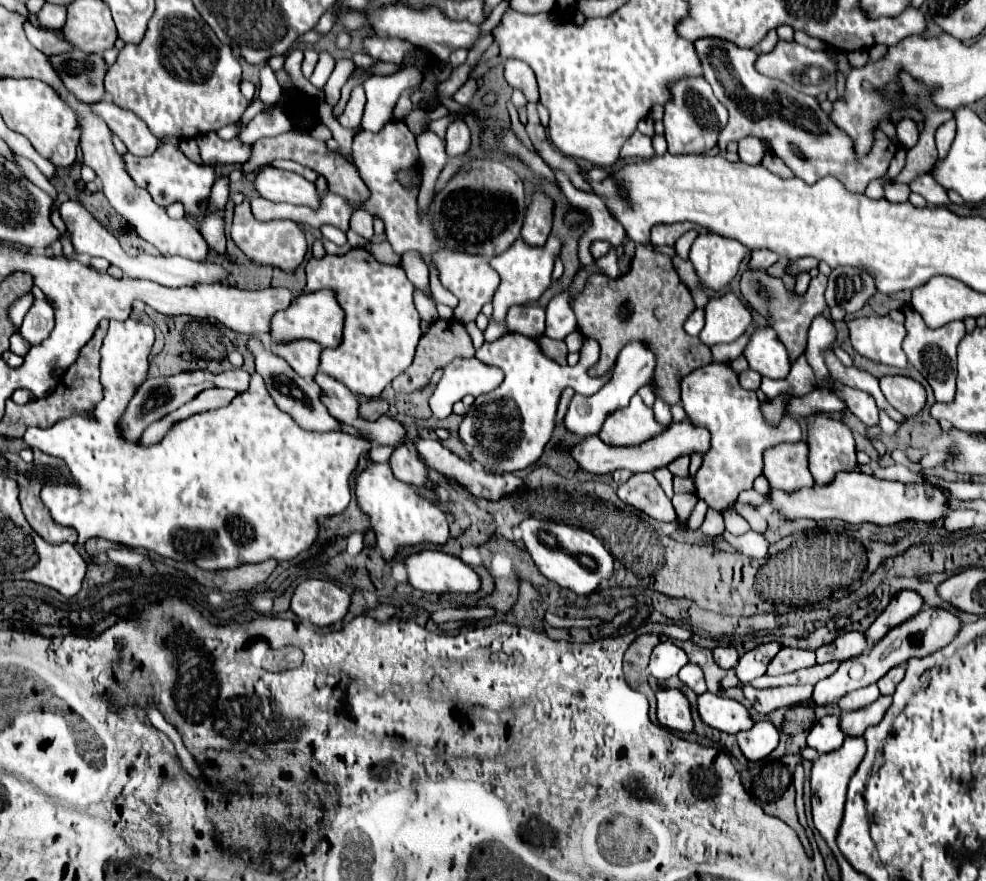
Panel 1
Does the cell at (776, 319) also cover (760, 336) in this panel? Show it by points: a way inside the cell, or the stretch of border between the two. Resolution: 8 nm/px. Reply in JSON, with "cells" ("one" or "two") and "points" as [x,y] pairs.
{"cells":"two","points":[[766,326],[774,329],[777,337],[783,343],[784,348],[786,348],[792,364]]}

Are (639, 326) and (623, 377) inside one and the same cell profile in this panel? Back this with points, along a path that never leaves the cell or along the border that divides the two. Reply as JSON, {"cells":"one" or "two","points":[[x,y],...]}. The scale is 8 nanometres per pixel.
{"cells":"two","points":[[614,366],[620,350],[629,341],[641,340],[649,342],[657,356],[652,383]]}

